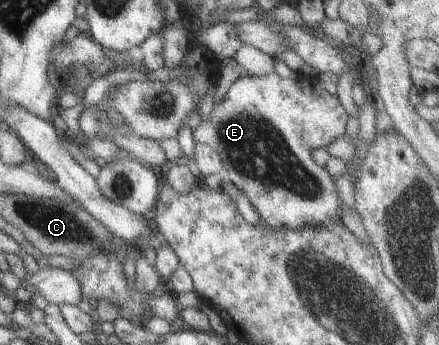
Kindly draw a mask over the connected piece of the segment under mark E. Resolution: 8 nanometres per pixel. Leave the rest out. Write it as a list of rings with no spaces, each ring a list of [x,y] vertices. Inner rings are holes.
[[[274,73],[264,76],[246,74],[239,78],[236,77],[235,81],[227,88],[223,98],[221,98],[218,103],[215,102],[215,104],[212,105],[209,118],[201,120],[192,134],[193,142],[207,144],[207,146],[211,146],[211,148],[215,150],[215,154],[217,154],[219,160],[221,160],[223,166],[223,177],[245,194],[245,198],[249,200],[251,206],[255,209],[262,224],[273,229],[295,230],[295,228],[303,228],[303,226],[318,226],[329,222],[329,220],[338,220],[339,210],[337,210],[337,208],[339,208],[340,202],[337,198],[337,192],[335,192],[335,186],[333,186],[333,180],[329,178],[330,175],[324,168],[317,166],[317,164],[313,162],[311,150],[316,150],[317,148],[325,149],[334,138],[341,137],[344,134],[347,119],[347,112],[343,110],[336,96],[328,94],[322,89],[315,77],[296,75],[294,78],[280,78]]]

